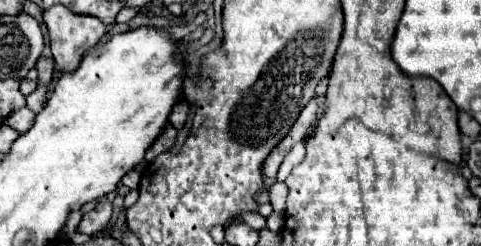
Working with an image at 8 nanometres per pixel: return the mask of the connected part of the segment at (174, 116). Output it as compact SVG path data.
M180 101L174 105L169 117L169 121L177 130L184 126L189 107L190 105L186 101Z

